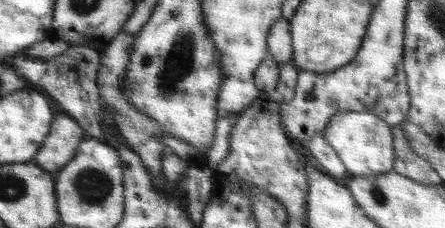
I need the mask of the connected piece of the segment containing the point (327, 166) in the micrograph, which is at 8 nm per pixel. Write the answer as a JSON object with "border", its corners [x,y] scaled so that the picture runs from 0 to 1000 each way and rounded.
{"border":[[[726,588],[706,596],[683,636],[685,654],[697,658],[699,689],[706,689],[719,737],[737,772],[755,776],[764,803],[782,803],[782,750],[771,706],[760,689],[751,649],[728,610]]]}

